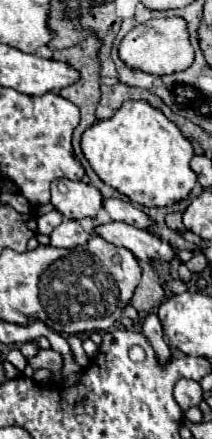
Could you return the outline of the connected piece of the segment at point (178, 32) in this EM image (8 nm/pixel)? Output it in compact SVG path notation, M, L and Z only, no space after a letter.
M165 16L165 18L151 18L145 24L137 24L119 44L121 60L137 70L165 76L173 72L183 72L193 64L193 46L189 40L185 18L181 16Z

